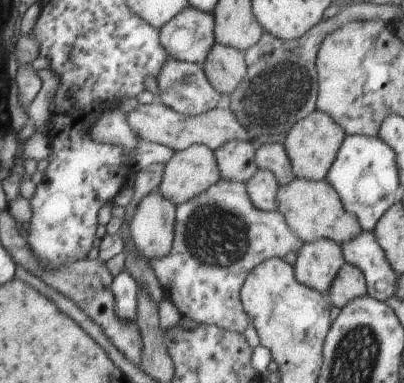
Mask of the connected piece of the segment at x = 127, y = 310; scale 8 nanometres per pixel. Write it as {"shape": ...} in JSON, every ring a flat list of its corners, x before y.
{"shape":[[124,270,113,279,112,287,120,317,137,323,138,294,140,291,137,279,130,272]]}

